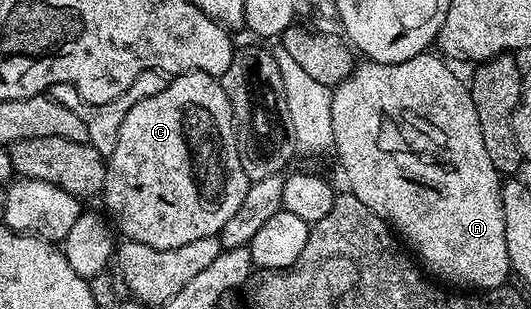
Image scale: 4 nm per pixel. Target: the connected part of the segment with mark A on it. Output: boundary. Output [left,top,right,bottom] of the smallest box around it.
[332,52,510,292]

